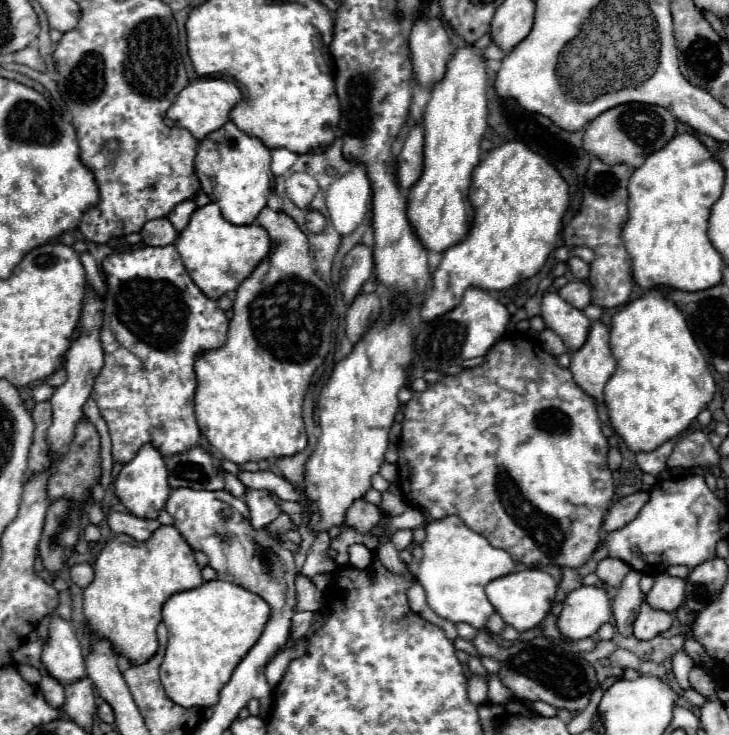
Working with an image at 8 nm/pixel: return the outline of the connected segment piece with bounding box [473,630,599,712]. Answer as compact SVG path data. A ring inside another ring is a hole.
M479 630L473 646L477 648L479 656L489 656L501 662L501 672L499 678L501 682L515 692L517 698L527 698L527 700L541 700L557 710L571 710L571 712L581 712L587 708L591 700L591 692L599 688L597 682L597 672L595 668L581 656L557 646L549 638L533 638L533 640L517 640L513 646L499 646L499 642L487 632ZM543 650L545 650L545 664L543 664Z

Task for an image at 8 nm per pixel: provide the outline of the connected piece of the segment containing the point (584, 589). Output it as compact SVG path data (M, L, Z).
M581 586L563 600L557 626L569 640L595 636L611 620L611 594L603 586Z

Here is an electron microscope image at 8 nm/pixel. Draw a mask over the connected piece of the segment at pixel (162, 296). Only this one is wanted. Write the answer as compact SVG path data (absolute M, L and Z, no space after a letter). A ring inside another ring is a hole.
M173 244L161 248L129 248L111 254L103 260L103 272L107 278L107 296L100 339L105 352L105 366L95 380L91 398L99 404L101 416L107 422L113 442L113 462L127 464L137 456L143 444L153 444L163 458L183 454L199 444L199 428L193 412L197 386L193 364L203 352L225 344L225 312L193 284Z

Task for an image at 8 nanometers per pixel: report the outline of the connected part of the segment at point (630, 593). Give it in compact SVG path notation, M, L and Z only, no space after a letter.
M629 572L623 584L613 592L613 616L617 622L617 630L625 636L633 634L633 620L637 618L637 608L641 606L643 594L639 588L641 574Z

